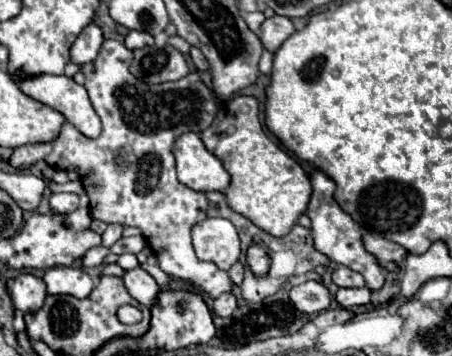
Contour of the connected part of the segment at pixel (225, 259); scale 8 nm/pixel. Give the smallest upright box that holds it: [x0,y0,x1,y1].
[191,218,239,270]

